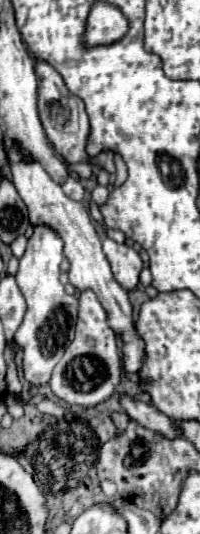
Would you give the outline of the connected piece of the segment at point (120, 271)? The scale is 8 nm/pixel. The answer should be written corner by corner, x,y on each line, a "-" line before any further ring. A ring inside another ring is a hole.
113,239
103,241
103,253
111,263
111,271
115,279
127,289
133,291
139,285
139,273
143,269
143,261
139,253
127,245
119,245

